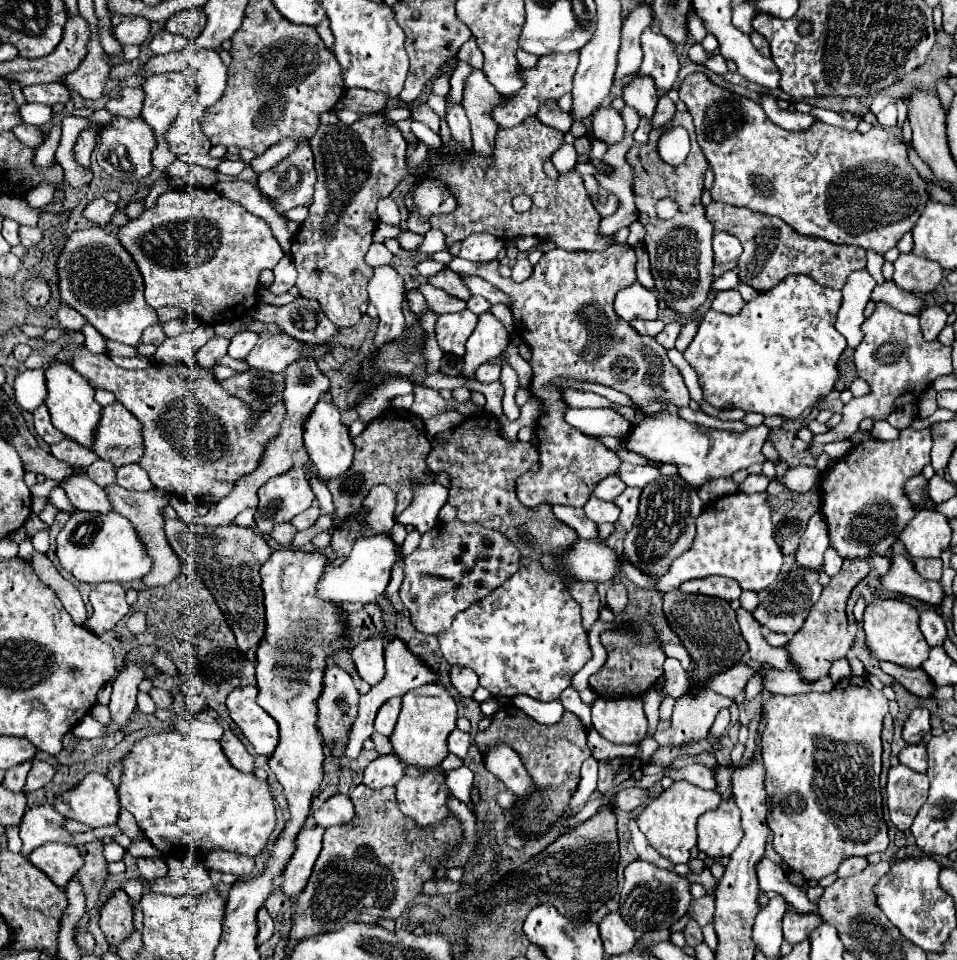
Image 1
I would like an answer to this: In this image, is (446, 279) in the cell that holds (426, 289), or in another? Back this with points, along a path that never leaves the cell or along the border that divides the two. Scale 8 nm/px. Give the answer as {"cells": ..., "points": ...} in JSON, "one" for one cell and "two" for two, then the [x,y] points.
{"cells":"two","points":[[427,283],[430,286],[434,286],[434,288],[444,290],[450,296],[467,301]]}

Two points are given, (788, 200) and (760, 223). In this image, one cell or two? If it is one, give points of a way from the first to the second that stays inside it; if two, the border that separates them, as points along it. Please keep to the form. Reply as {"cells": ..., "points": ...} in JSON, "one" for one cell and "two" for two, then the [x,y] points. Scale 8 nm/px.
{"cells":"two","points":[[713,201],[731,204],[732,206],[746,207],[754,212],[778,217],[800,234],[826,240]]}

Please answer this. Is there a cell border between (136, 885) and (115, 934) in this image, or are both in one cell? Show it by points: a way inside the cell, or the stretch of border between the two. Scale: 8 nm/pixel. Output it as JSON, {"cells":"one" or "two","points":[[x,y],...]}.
{"cells":"two","points":[[124,889],[124,892],[126,892],[126,894],[130,897],[133,907]]}

